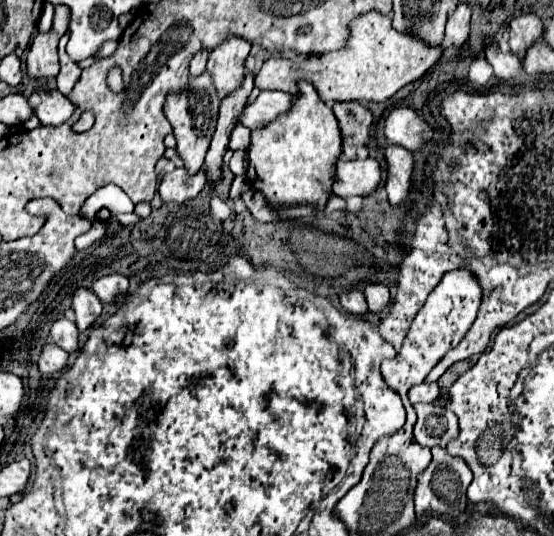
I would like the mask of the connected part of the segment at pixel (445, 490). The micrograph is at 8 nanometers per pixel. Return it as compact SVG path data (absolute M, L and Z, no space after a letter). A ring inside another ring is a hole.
M432 449L432 463L428 469L418 477L418 487L414 493L416 501L416 515L420 519L428 515L446 515L446 517L460 517L466 513L466 489L472 481L472 471L460 457L452 457L446 453L446 449Z

